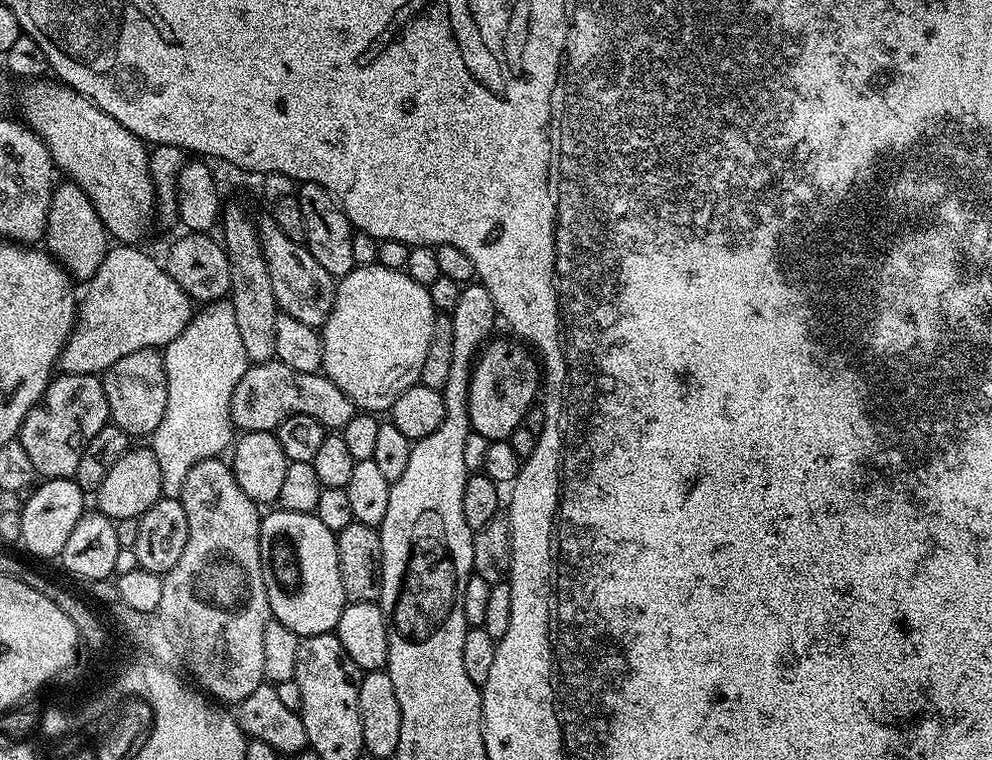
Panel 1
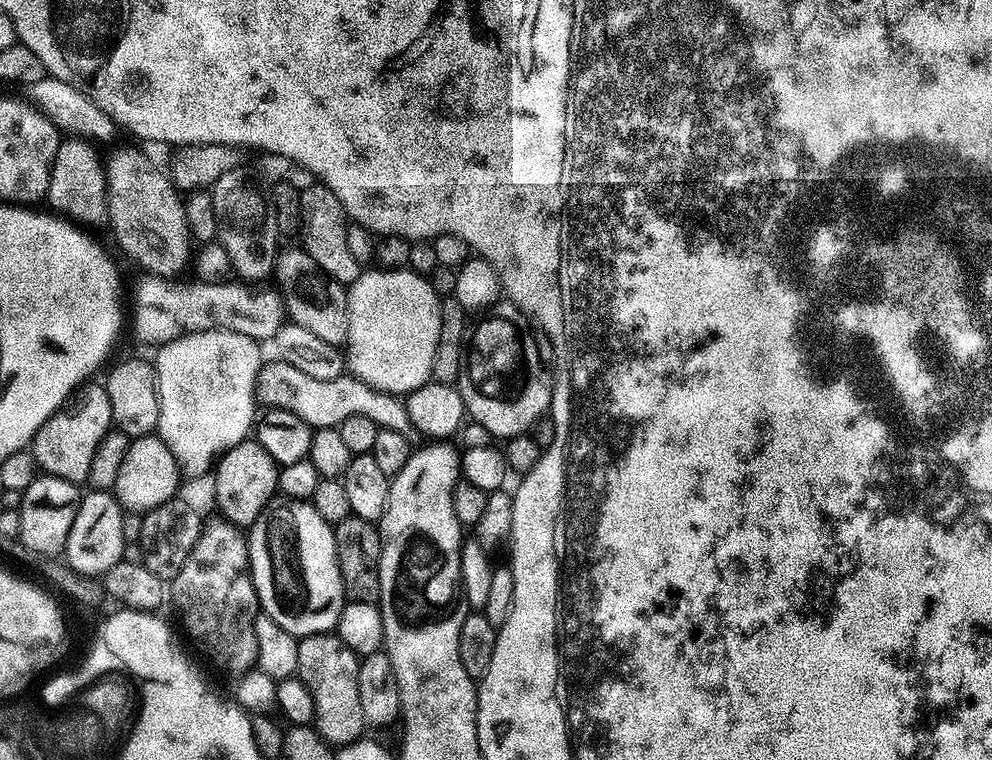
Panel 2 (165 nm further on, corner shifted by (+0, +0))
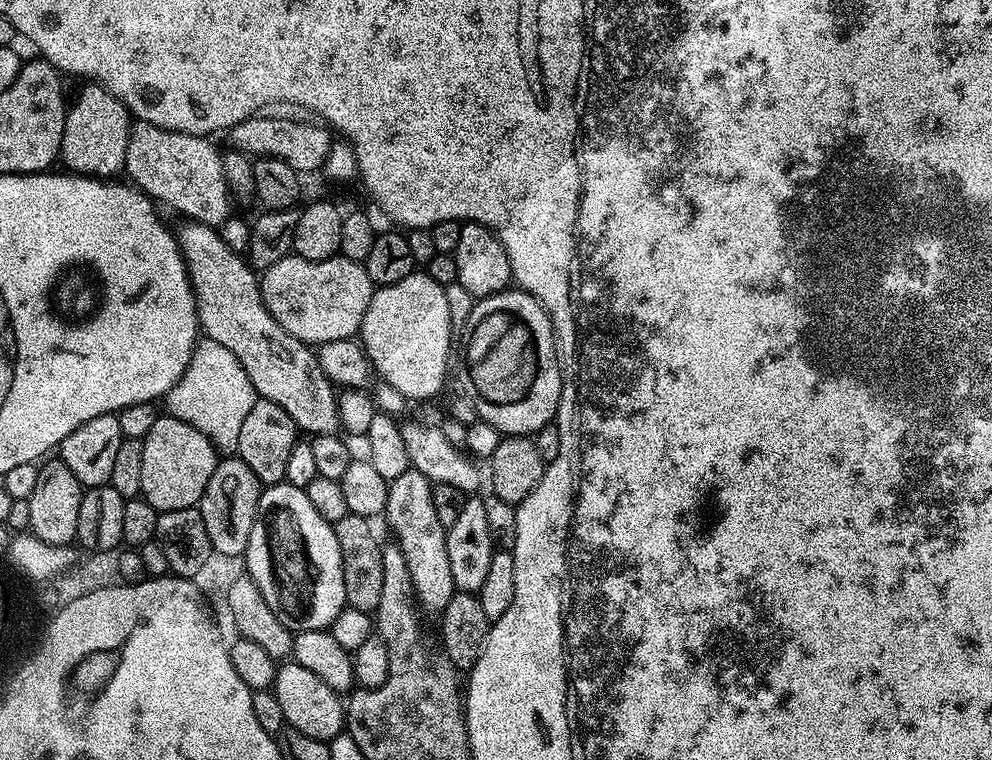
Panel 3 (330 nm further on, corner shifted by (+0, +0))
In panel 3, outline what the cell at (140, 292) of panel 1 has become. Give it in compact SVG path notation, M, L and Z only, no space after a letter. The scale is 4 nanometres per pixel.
M295 254L283 256L259 277L263 304L282 330L309 346L350 340L359 333L374 285L363 263L339 254L325 260L307 260Z

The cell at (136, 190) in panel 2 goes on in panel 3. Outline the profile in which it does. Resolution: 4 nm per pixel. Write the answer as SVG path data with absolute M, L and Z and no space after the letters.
M184 222L180 234L178 233L178 245L180 255L184 259L184 267L187 269L188 281L196 298L196 319L203 335L209 340L218 342L218 346L226 346L230 354L238 358L242 370L246 370L257 397L282 406L282 410L286 410L286 414L294 418L296 427L301 433L335 433L338 428L337 389L328 381L326 374L322 374L316 362L315 351L286 330L282 330L282 326L278 326L278 322L274 322L269 315L260 297L257 273L249 267L245 257L241 253L232 252L230 246L222 242L219 231L210 224Z

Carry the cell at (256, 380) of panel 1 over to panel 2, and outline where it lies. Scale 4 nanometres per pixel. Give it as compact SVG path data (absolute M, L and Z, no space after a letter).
M273 358L265 363L256 376L256 394L261 405L268 408L281 408L290 410L302 418L313 428L339 428L346 418L354 418L354 414L362 414L370 418L380 428L386 430L398 430L398 434L411 437L414 427L410 420L410 414L406 410L404 400L391 392L383 392L372 388L358 377L345 374L333 380L322 378L310 378L310 374L303 370L297 370L286 361Z

